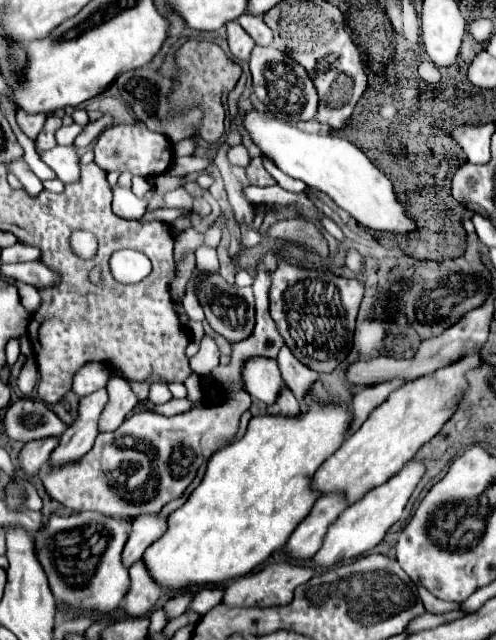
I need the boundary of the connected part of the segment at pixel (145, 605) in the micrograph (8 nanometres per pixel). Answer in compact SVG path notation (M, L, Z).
M143 560L135 562L129 568L129 574L131 574L131 590L125 596L121 610L131 618L141 618L151 612L151 608L155 606L163 588L151 578Z

